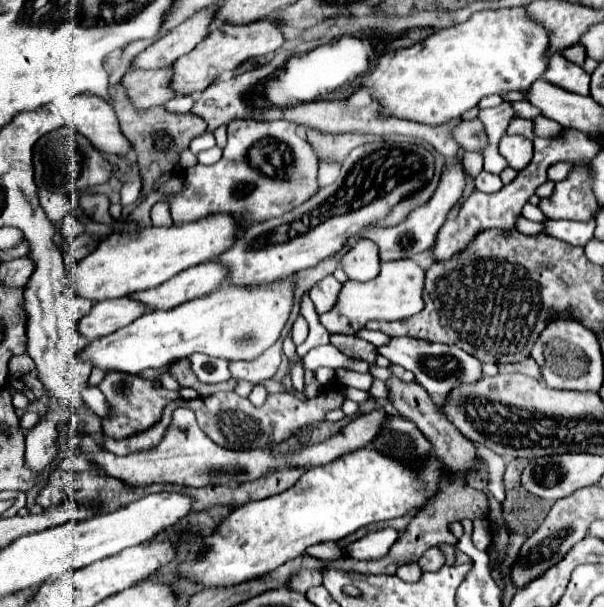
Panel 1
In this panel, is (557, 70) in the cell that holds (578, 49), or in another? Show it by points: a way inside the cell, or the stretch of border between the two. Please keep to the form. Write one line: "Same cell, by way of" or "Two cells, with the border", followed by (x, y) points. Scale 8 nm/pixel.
Two cells, with the border (561, 53), (565, 58), (567, 58), (567, 60), (570, 60), (571, 62), (574, 62), (575, 64), (578, 64), (579, 66), (583, 67)

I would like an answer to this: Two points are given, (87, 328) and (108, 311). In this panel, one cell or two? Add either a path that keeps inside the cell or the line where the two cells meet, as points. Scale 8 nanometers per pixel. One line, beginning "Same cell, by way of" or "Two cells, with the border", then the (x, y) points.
Same cell, by way of (91, 330)

